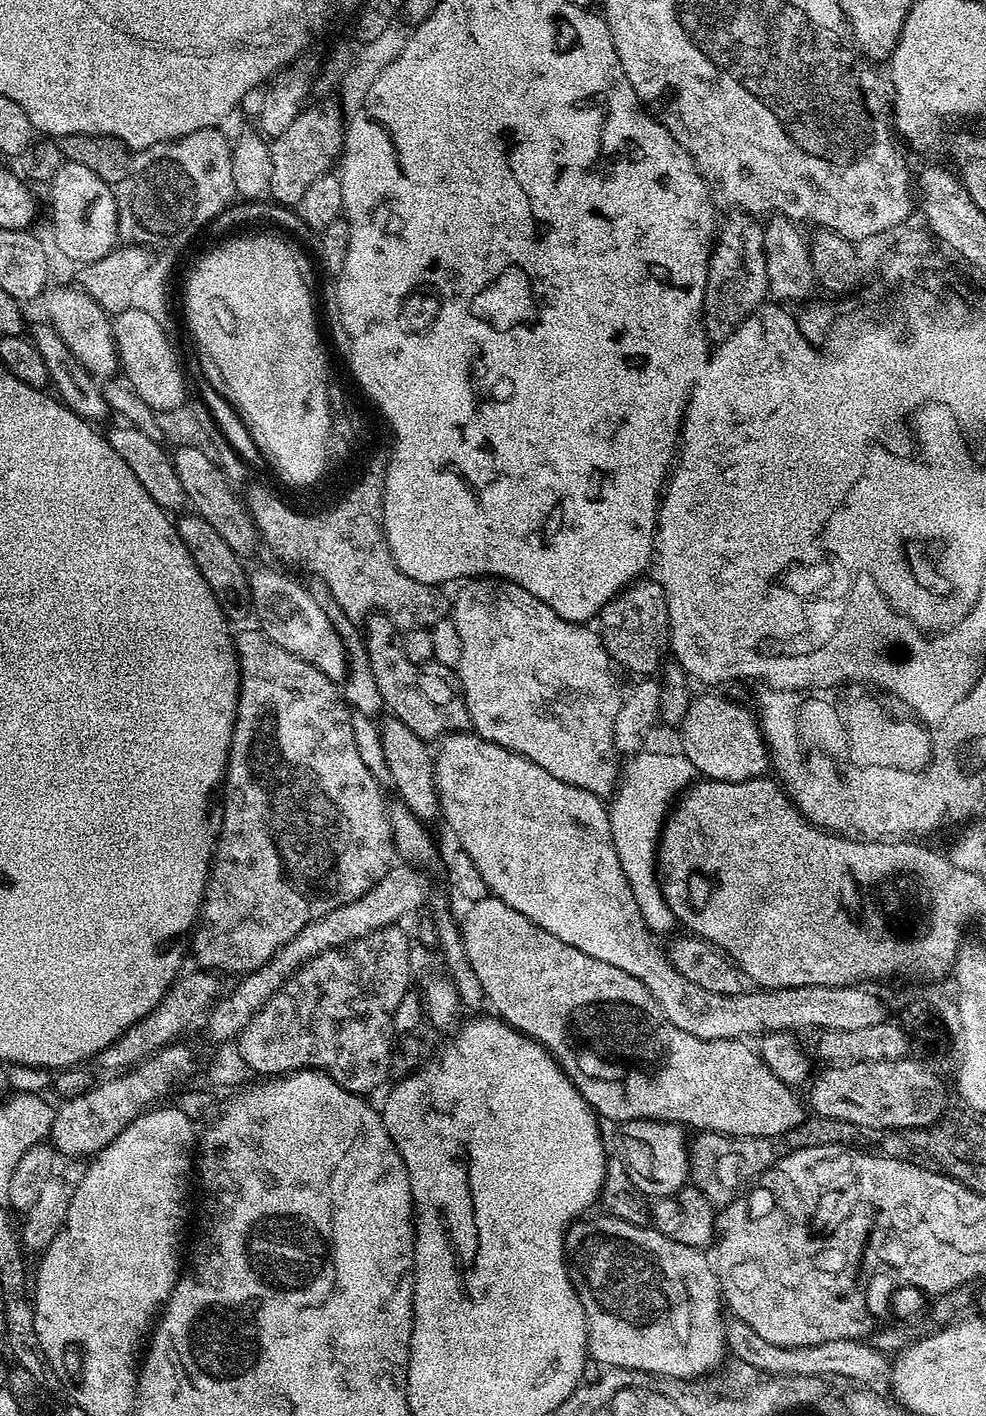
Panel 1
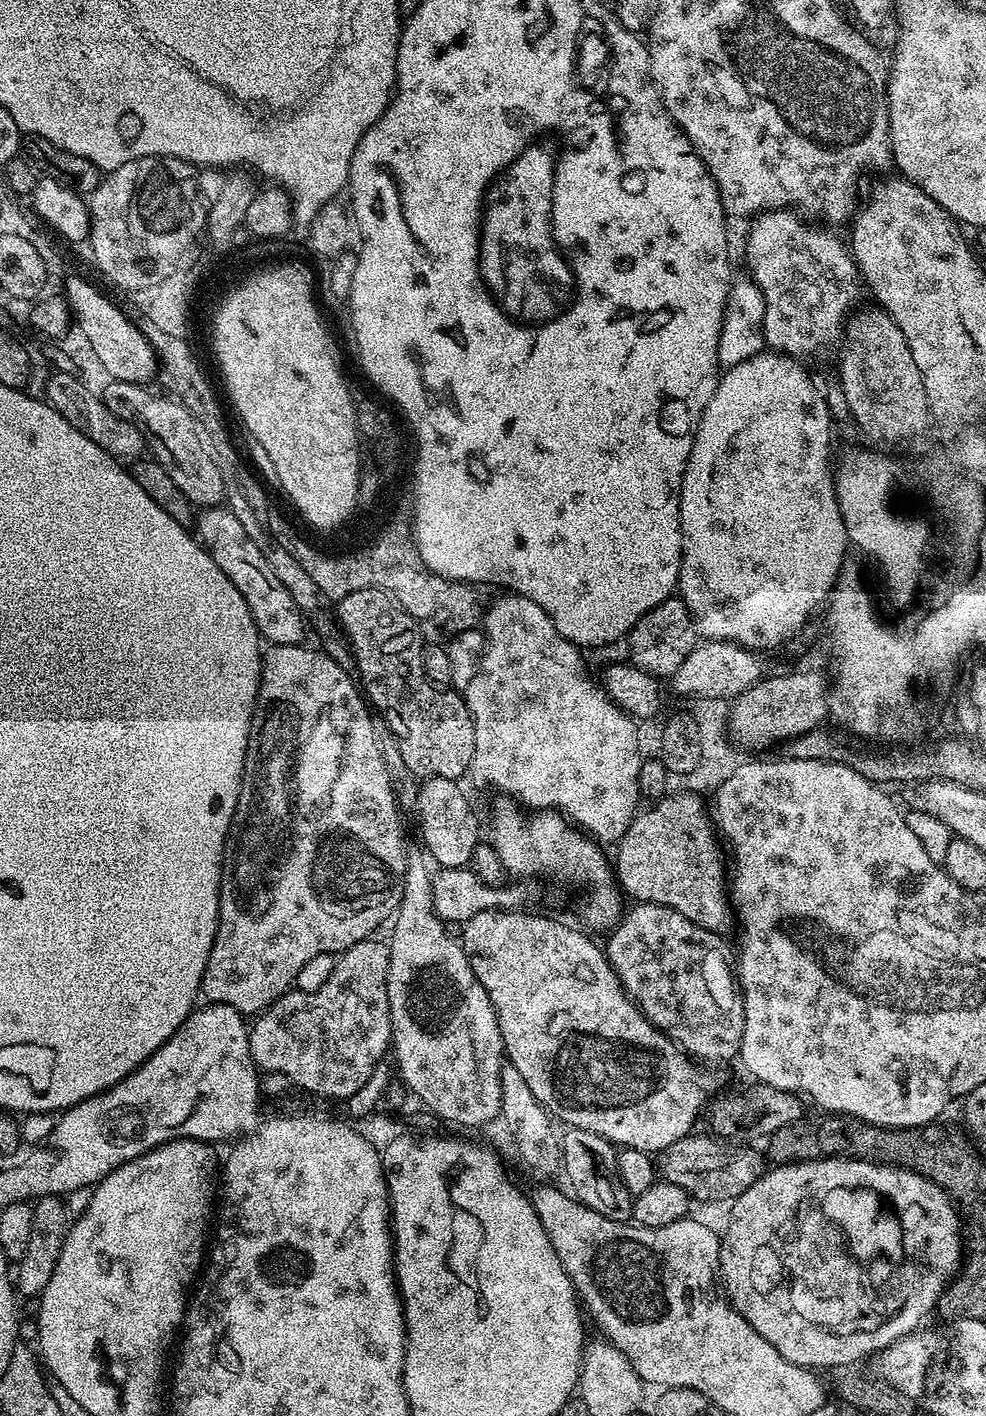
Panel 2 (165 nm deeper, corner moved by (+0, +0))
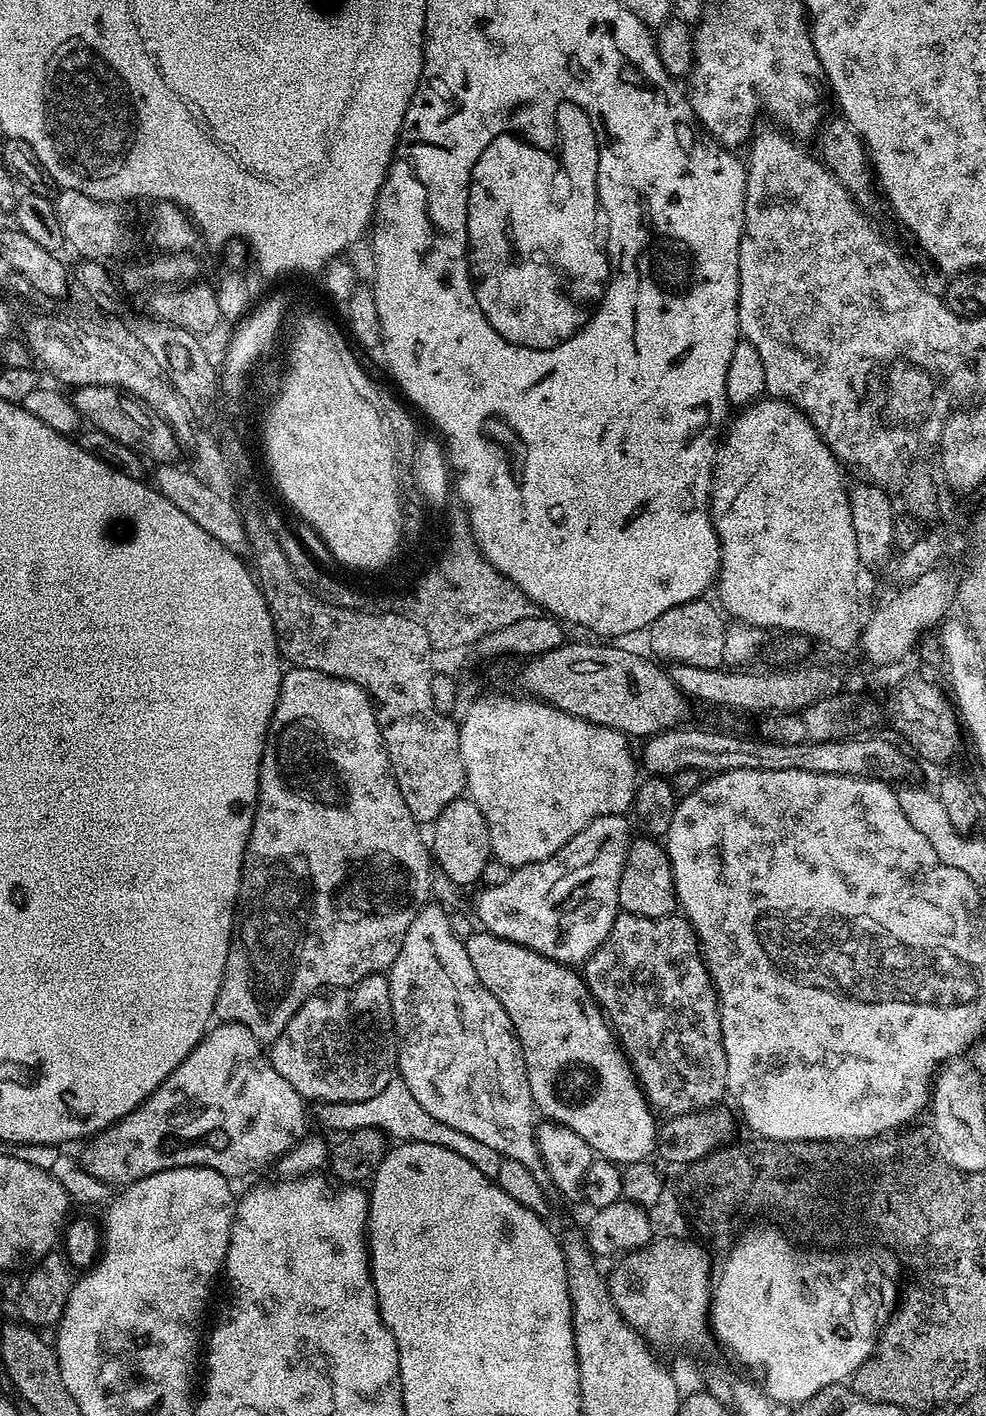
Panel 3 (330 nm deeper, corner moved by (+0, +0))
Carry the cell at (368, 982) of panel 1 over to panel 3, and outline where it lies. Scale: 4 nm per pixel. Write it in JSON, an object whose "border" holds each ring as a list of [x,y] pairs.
{"border":[[[387,975],[367,976],[348,988],[317,994],[302,1002],[298,1014],[286,1022],[286,1030],[271,1041],[270,1059],[274,1070],[278,1070],[278,1074],[282,1074],[305,1101],[366,1102],[366,1098],[374,1098],[374,1094],[379,1094],[398,1072],[398,1041],[392,1022]]]}

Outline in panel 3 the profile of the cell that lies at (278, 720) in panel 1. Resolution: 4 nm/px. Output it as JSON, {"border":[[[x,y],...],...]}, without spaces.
{"border":[[[289,667],[282,678],[276,709],[268,723],[268,739],[264,742],[264,753],[260,759],[256,813],[240,871],[240,893],[236,899],[232,941],[226,954],[224,981],[216,999],[215,1019],[246,1026],[246,1030],[250,1030],[256,1040],[271,1042],[278,1038],[278,1034],[282,1034],[282,1030],[286,1030],[286,1022],[290,1022],[290,1018],[298,1014],[302,1002],[321,990],[329,986],[333,989],[348,988],[367,976],[387,973],[398,958],[407,928],[429,903],[432,895],[431,870],[434,860],[430,855],[429,845],[425,837],[424,840],[420,837],[420,832],[421,825],[416,823],[410,810],[406,810],[406,802],[396,785],[376,721],[376,710],[368,693],[353,680],[339,680],[337,676],[327,676],[309,668]]]}

